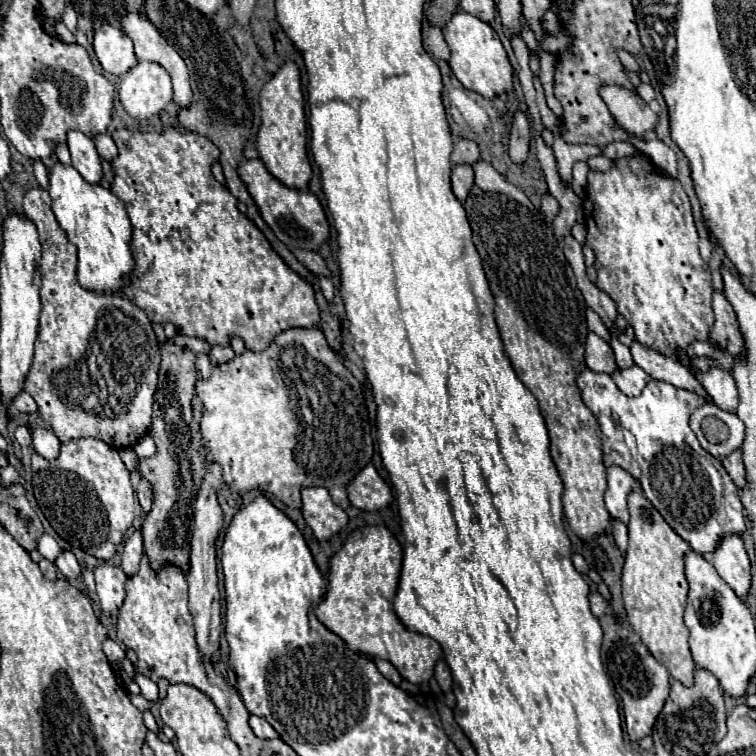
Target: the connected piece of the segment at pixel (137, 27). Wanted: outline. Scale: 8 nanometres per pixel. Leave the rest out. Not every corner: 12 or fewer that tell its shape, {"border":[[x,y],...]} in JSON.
{"border":[[138,12],[122,18],[138,60],[168,70],[174,102],[192,100],[190,76],[180,54]]}

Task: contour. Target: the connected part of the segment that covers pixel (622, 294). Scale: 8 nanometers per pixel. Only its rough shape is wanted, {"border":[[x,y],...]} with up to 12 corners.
{"border":[[640,152],[588,172],[598,288],[664,356],[708,340],[682,184]]}

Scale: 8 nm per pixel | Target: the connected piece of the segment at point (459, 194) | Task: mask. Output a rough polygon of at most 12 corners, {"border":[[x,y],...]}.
{"border":[[472,166],[452,168],[452,190],[465,202],[474,184]]}

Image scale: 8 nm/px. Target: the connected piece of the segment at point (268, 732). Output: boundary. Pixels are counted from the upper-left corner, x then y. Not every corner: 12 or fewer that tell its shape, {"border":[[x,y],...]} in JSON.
{"border":[[250,714],[250,728],[258,738],[278,738],[278,732],[260,716]]}

